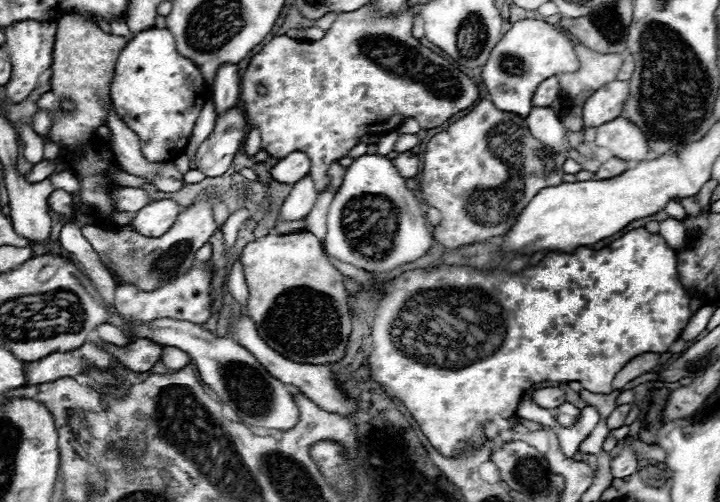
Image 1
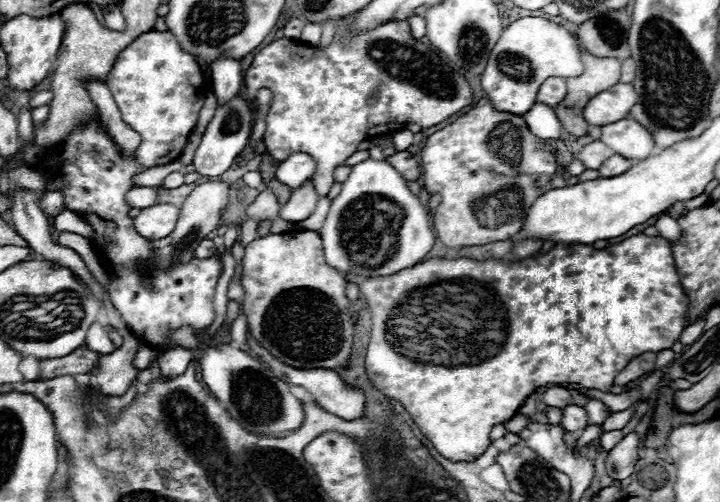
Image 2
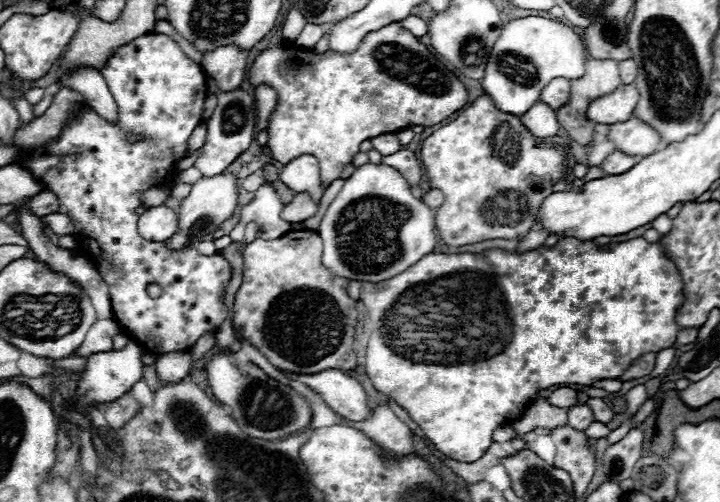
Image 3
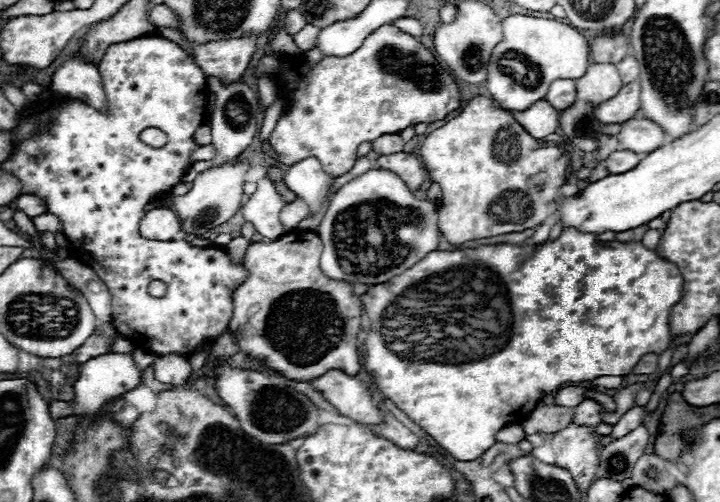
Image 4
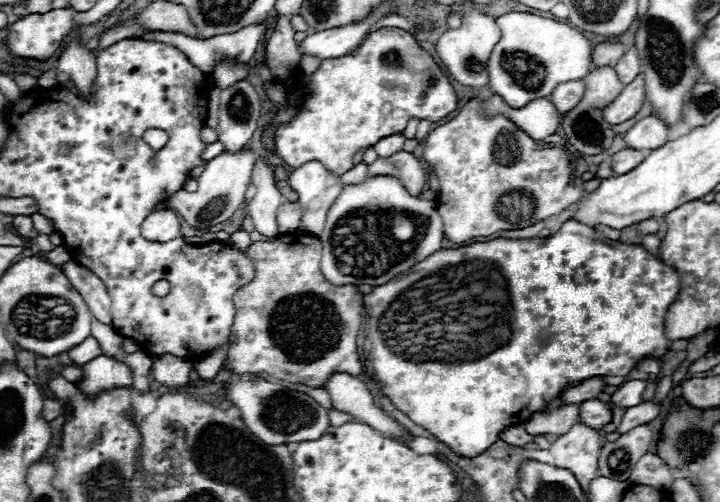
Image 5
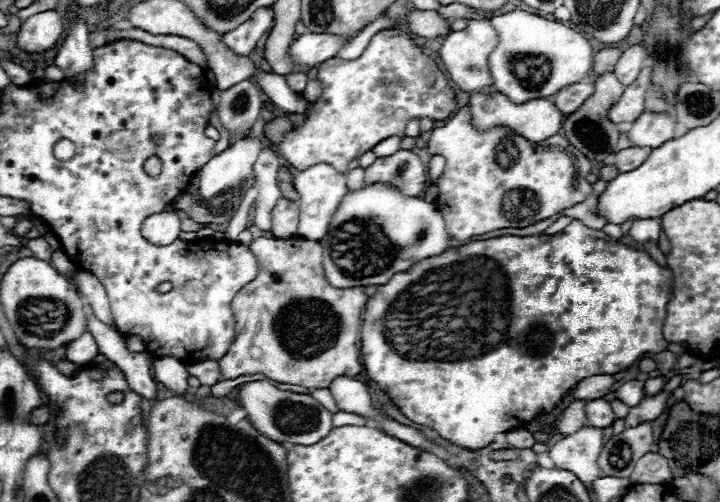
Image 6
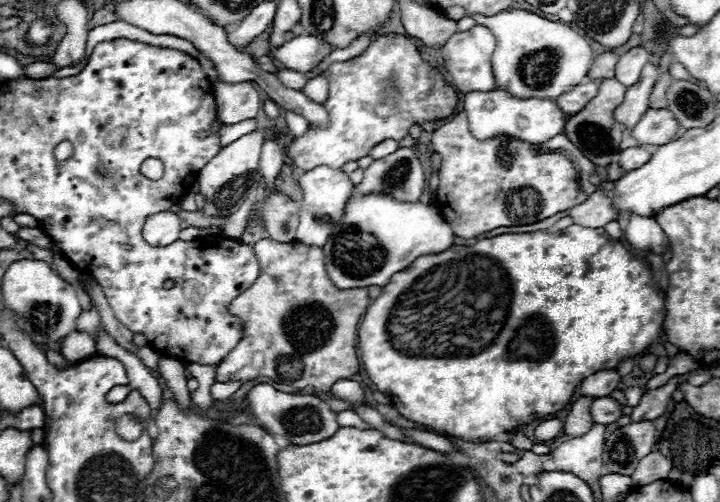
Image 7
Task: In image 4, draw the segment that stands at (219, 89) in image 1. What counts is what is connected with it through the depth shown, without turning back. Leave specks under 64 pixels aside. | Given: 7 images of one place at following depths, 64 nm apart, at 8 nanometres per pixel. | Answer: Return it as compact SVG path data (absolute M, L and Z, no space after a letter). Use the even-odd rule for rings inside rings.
M246 34L240 38L222 38L212 42L190 42L192 60L206 76L216 76L226 84L238 82L256 50L256 36Z

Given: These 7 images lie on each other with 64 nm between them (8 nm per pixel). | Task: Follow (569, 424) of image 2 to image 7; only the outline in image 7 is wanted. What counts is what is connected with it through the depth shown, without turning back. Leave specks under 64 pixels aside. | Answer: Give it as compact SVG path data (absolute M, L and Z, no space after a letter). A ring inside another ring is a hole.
M606 396L606 398L596 398L592 402L590 412L592 412L594 424L612 424L622 416L622 406L618 400Z

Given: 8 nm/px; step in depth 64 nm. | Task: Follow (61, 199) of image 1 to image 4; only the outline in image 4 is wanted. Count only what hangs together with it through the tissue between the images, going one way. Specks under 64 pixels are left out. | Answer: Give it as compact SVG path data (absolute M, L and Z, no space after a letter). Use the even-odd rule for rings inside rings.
M22 194L22 196L18 196L18 198L12 200L6 208L20 210L20 212L28 214L30 218L34 218L36 214L44 214L44 212L46 212L44 200L42 200L42 198L36 198L36 196L30 196L30 194Z

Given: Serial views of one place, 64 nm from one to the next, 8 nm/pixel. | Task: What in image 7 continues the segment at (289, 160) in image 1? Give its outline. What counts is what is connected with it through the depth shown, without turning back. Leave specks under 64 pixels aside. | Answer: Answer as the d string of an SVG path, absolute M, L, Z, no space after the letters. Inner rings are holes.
M318 166L300 176L300 188L304 192L302 208L300 208L300 226L296 232L296 240L306 246L322 248L324 242L334 234L334 226L342 220L344 208L348 200L354 196L354 186L342 170L334 170L328 166Z

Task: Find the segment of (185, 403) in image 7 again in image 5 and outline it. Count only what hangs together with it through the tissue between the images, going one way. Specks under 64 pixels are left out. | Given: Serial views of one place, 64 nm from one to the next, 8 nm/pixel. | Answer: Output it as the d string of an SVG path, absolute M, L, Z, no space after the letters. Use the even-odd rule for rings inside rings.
M172 354L158 356L152 366L154 380L170 388L184 388L188 384L188 374L190 374L190 362L176 358Z

